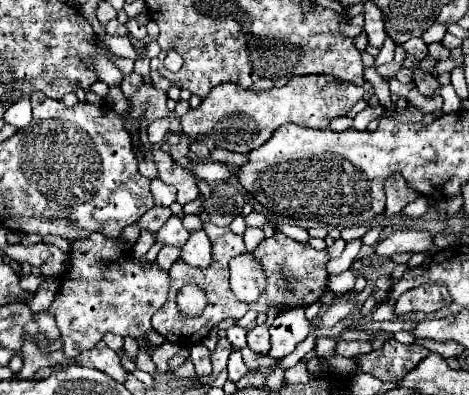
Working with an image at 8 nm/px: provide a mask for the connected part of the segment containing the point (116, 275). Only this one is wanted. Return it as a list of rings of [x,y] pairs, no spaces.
[[[99,232],[91,234],[87,240],[73,240],[71,248],[71,268],[63,276],[63,288],[49,308],[65,340],[65,354],[75,358],[81,352],[91,350],[107,332],[121,336],[131,334],[137,340],[143,338],[145,332],[151,330],[153,312],[167,300],[167,272],[157,268],[157,264],[145,268],[143,260],[129,256],[129,250],[121,240],[107,238]]]

